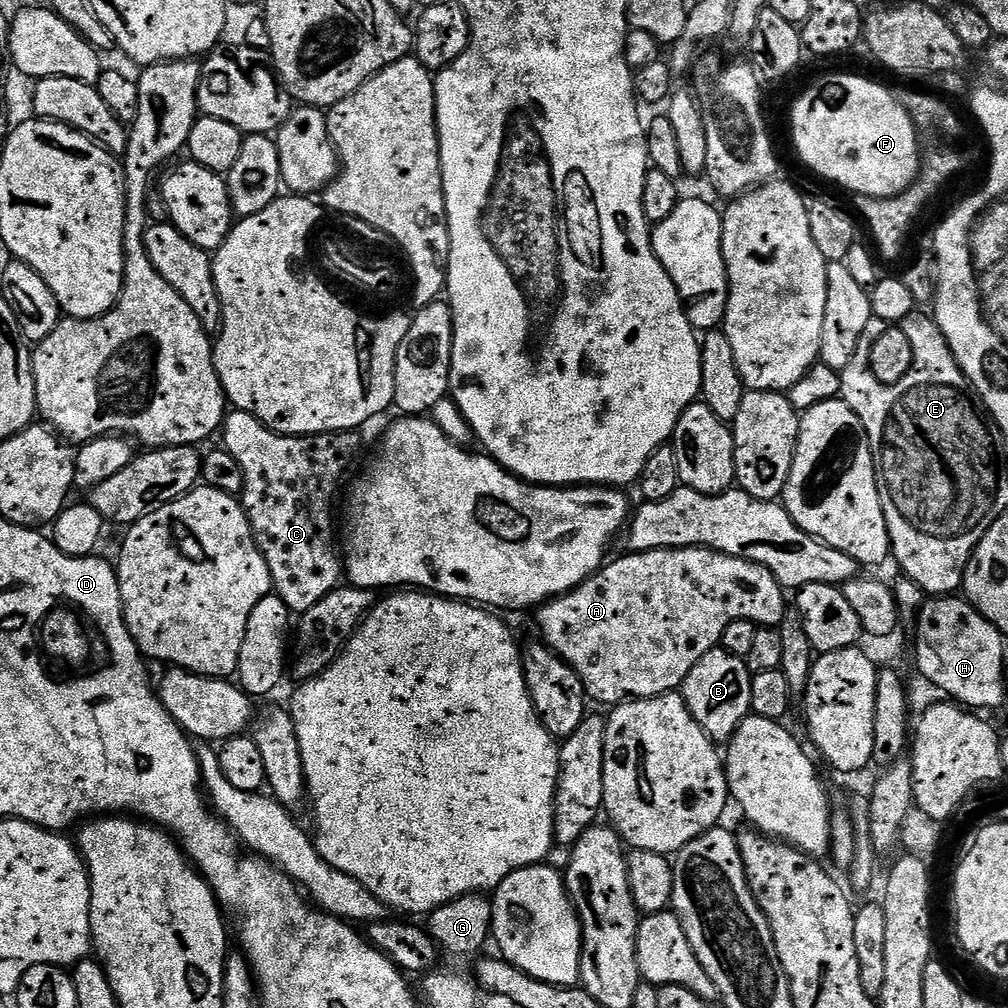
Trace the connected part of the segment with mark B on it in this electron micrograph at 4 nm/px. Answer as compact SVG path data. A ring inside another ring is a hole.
M722 647L711 648L708 653L686 674L682 695L690 714L702 726L705 734L714 742L727 742L738 730L741 722L752 710L750 706L750 682L752 672L743 656L730 654Z

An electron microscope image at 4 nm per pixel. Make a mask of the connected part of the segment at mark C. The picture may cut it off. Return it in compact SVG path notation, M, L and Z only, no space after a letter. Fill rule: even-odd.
M235 410L229 411L227 415L225 415L224 423L222 425L222 437L224 436L224 444L222 444L223 451L230 453L230 455L234 458L234 462L238 462L238 466L242 466L242 474L244 475L244 490L242 493L242 503L244 506L244 512L248 515L248 521L250 522L250 526L252 527L252 533L254 534L254 538L256 539L256 544L260 548L260 553L264 555L266 558L266 566L270 566L270 578L272 579L272 587L274 589L275 595L280 596L282 602L286 604L292 614L303 614L304 612L310 610L312 606L319 602L325 595L331 592L334 588L337 587L338 581L336 579L341 579L342 576L342 560L338 555L338 544L332 541L332 503L336 500L336 491L340 488L340 479L344 476L344 471L347 470L348 467L352 464L352 459L356 456L356 451L360 448L360 440L355 431L351 432L323 432L320 436L282 436L279 432L272 432L267 428L265 424L262 422L258 422L258 418L254 418L250 414L246 414L245 412L237 412Z

